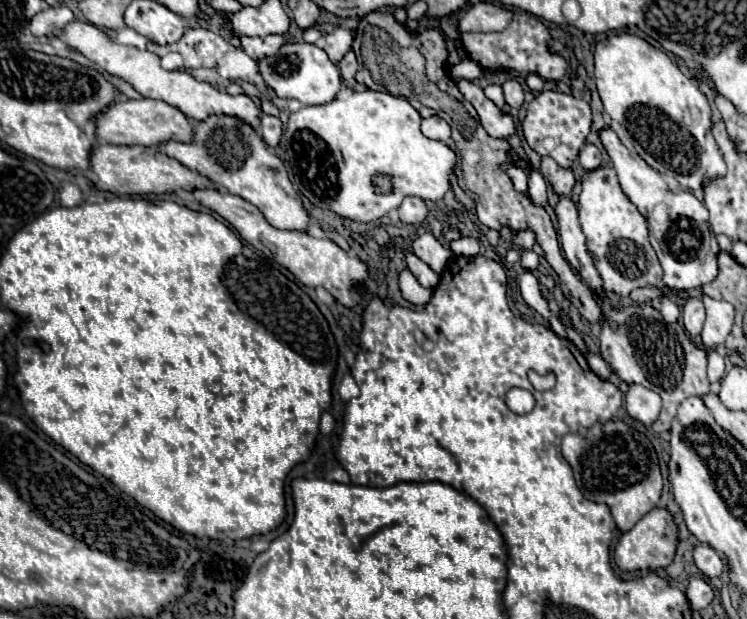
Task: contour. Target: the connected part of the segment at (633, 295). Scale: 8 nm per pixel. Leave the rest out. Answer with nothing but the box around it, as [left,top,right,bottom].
[630,288,662,302]

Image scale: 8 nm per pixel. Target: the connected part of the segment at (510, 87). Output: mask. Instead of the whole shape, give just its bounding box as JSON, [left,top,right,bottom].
[502,80,522,108]

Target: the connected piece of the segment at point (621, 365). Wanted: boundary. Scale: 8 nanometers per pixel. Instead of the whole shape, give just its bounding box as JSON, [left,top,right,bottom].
[600,302,710,434]

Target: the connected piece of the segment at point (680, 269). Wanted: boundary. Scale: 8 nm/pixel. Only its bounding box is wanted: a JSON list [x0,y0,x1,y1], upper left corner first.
[598,128,720,290]

